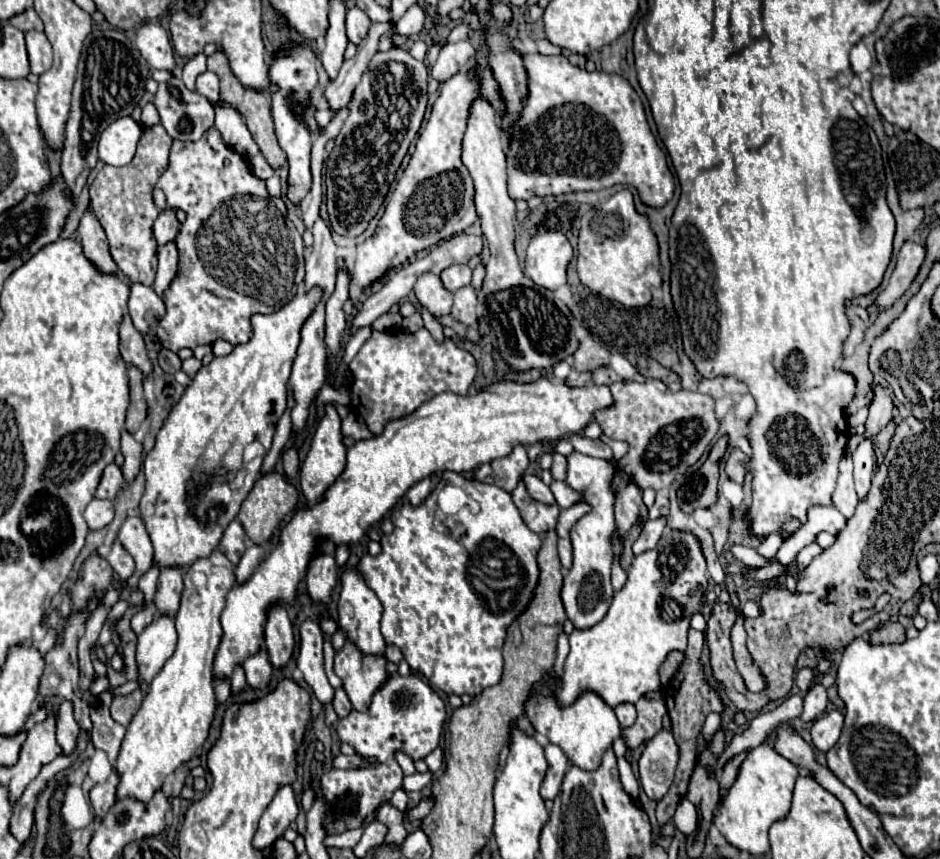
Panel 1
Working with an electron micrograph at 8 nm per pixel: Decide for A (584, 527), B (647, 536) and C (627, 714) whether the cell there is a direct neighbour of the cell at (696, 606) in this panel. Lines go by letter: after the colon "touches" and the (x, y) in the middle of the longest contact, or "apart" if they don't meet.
A: touches (602, 617)
B: touches (655, 546)
C: touches (623, 702)

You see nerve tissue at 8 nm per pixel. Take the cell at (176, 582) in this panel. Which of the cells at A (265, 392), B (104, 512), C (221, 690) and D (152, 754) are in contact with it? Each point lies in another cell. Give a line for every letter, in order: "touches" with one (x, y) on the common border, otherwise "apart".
A: touches (174, 566)
B: apart
C: apart
D: touches (181, 594)

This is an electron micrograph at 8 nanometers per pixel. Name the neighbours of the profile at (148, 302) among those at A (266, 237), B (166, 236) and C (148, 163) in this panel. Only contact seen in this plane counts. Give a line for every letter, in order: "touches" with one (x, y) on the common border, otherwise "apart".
A: touches (164, 313)
B: apart
C: touches (141, 283)

